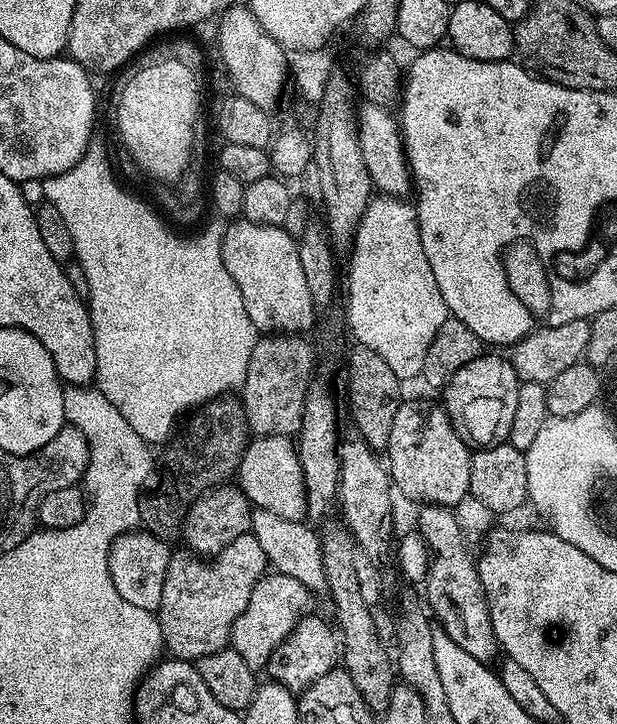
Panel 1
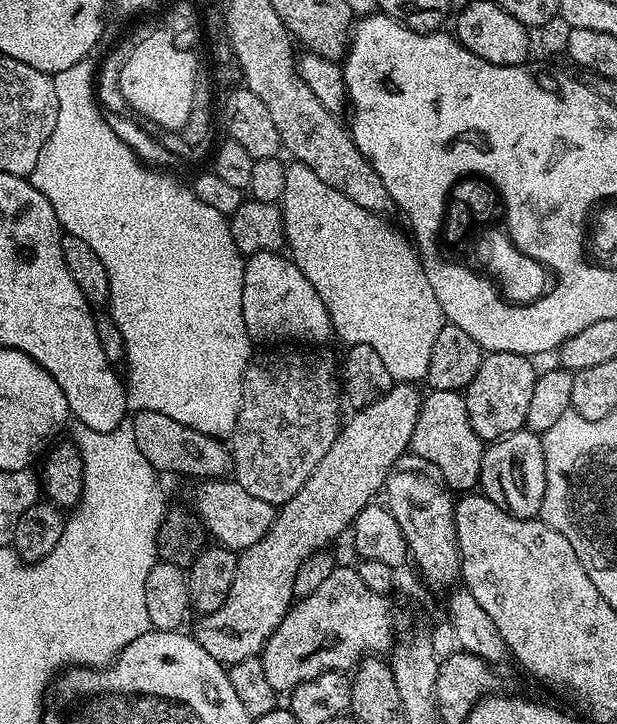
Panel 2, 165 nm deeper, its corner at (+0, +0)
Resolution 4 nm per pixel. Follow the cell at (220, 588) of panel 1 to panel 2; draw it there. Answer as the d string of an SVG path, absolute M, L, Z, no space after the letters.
M396 382L386 394L370 402L365 408L355 409L352 417L343 421L337 431L330 450L326 450L326 458L314 466L314 474L302 486L290 503L279 505L276 520L270 530L254 546L243 549L236 558L234 586L230 586L230 594L218 610L201 615L196 624L194 635L198 646L210 654L218 663L231 666L259 657L264 651L264 644L274 634L274 630L282 622L289 608L294 603L294 580L298 578L298 570L317 552L327 549L340 535L347 533L358 514L365 506L373 503L381 495L386 478L398 462L398 458L411 449L414 422L418 422L422 392L412 382Z

